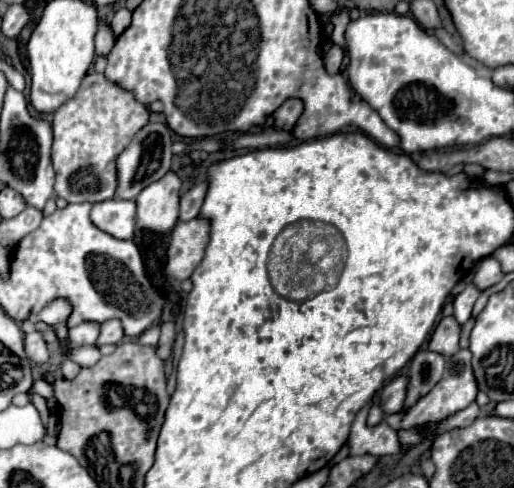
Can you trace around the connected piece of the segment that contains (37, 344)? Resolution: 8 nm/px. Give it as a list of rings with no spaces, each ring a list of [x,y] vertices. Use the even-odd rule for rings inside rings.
[[[39,331],[35,333],[27,333],[25,335],[25,351],[29,355],[29,359],[33,363],[45,363],[49,359],[49,351],[47,351],[47,345],[45,345],[45,339]]]

